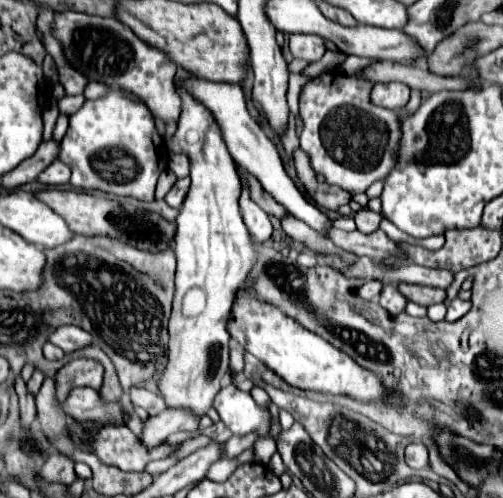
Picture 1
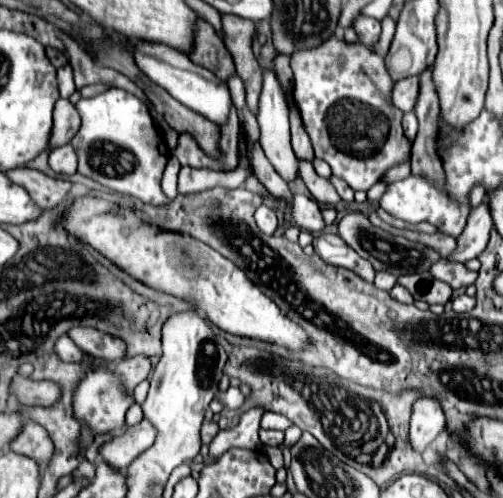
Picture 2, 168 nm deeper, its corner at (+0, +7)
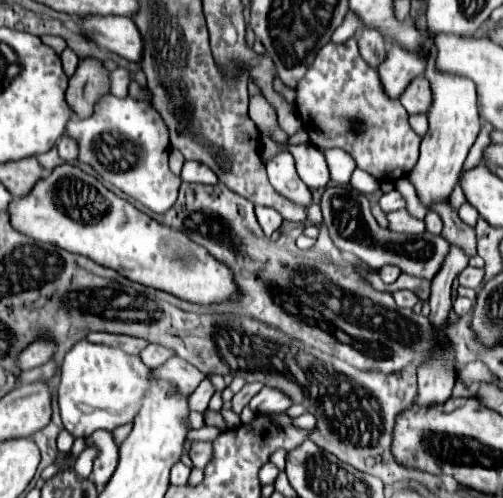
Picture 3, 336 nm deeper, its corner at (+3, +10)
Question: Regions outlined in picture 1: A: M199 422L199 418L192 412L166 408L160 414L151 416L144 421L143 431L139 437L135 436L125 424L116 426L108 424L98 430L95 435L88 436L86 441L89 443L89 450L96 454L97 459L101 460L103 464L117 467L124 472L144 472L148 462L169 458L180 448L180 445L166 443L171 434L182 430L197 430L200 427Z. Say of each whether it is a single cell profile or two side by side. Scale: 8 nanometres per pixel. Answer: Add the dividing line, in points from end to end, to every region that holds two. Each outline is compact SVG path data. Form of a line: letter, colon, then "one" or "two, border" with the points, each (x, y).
A: two, border (138, 437), (140, 442), (146, 447), (154, 447), (163, 442), (165, 443)

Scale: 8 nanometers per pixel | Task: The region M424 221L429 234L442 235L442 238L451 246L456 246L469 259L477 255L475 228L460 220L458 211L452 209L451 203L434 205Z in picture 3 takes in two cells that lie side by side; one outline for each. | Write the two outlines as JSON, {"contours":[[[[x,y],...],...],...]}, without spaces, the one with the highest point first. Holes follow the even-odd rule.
{"contours":[[[[451,203],[434,205],[433,212],[437,212],[443,222],[442,238],[445,238],[451,246],[456,246],[465,257],[472,258],[477,255],[477,236],[475,228],[467,226],[458,215],[456,209],[452,209]]],[[[433,210],[428,211],[424,221],[425,227],[427,228],[427,232],[429,234],[441,235],[443,230],[443,222],[437,212],[433,212]]]]}

